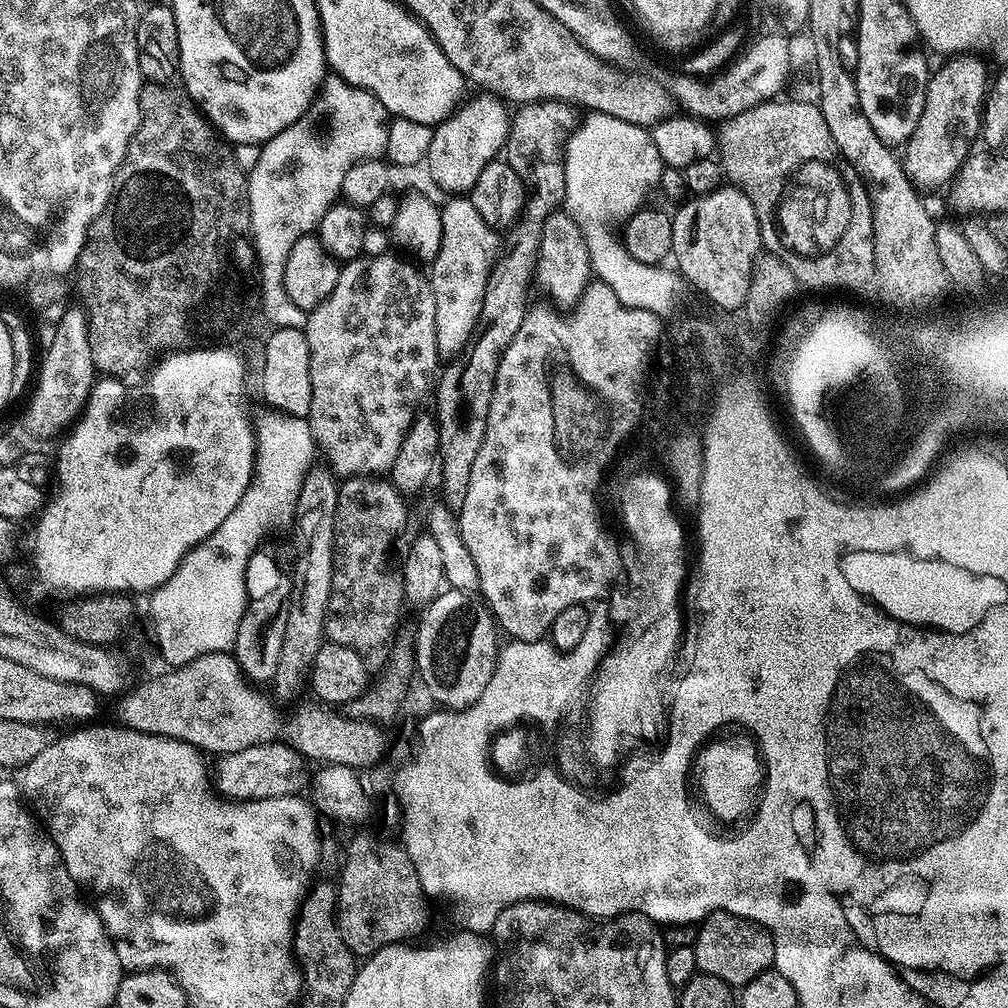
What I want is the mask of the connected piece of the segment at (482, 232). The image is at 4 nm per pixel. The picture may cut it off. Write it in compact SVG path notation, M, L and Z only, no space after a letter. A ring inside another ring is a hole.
M456 194L442 204L441 242L438 254L430 262L430 283L436 307L436 351L441 357L456 356L469 347L474 335L474 306L479 305L481 289L497 259L497 229L482 222L482 214L474 210L474 202L464 194ZM473 320L473 324L472 324Z

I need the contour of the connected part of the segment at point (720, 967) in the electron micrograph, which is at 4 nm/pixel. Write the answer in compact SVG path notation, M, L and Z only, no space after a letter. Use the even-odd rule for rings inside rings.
M712 912L699 925L700 933L694 939L697 969L705 976L722 978L722 982L733 986L749 984L758 974L769 971L776 963L776 947L772 936L763 926L729 912Z

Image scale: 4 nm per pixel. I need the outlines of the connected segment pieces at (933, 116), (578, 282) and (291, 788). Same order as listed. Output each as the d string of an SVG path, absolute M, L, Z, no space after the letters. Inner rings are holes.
M956 54L945 60L948 61L937 72L935 69L929 75L926 106L922 106L922 118L918 118L918 126L914 126L914 134L902 148L904 172L920 190L940 188L943 184L945 187L973 151L972 139L975 136L977 139L982 132L982 109L986 99L986 89L990 84L987 66L976 57L976 54Z
M557 210L544 220L543 232L536 256L534 282L556 304L566 308L575 307L591 283L592 263L589 248L585 244L580 227L569 218L568 213Z
M278 742L252 745L237 752L226 752L217 760L220 761L216 764L216 772L214 768L214 788L228 802L294 796L301 791L299 788L303 784L305 787L306 784L305 761L299 751Z

